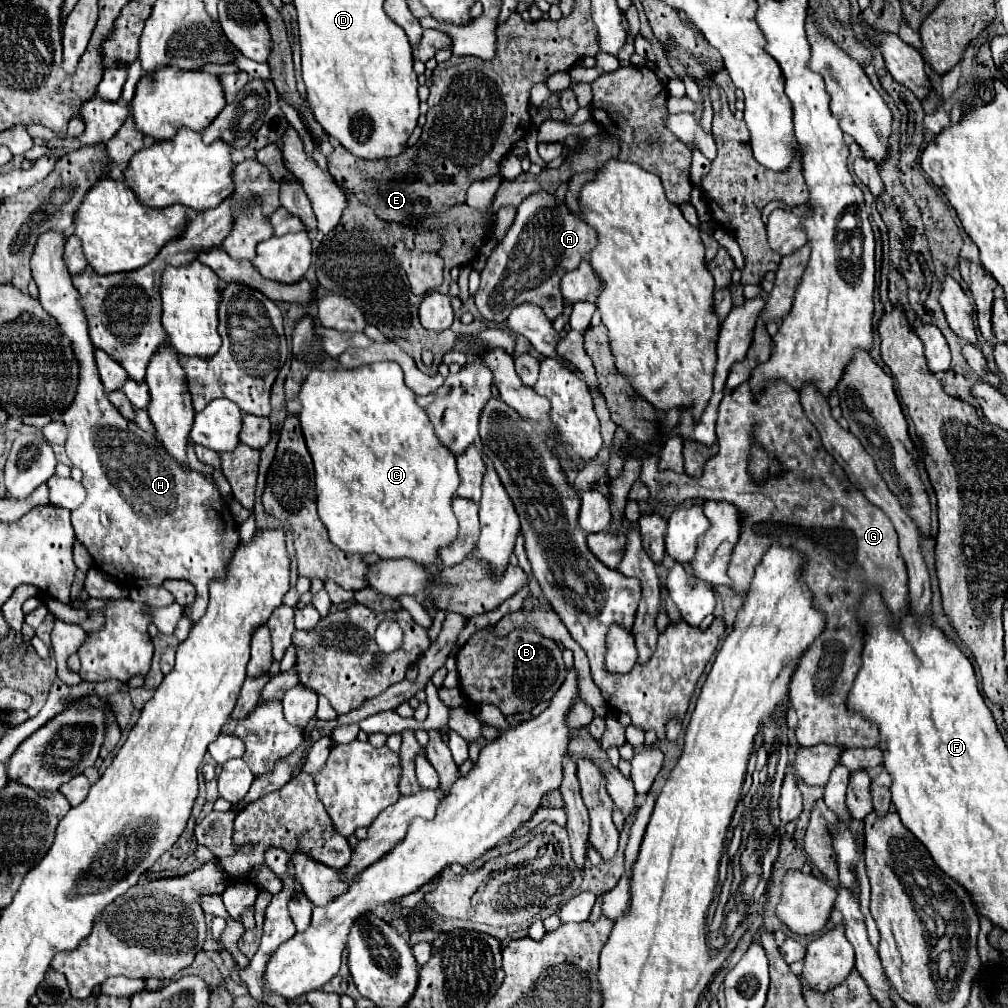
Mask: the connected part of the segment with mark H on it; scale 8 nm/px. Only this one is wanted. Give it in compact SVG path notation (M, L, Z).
M46 231L38 237L30 267L32 277L40 291L42 307L58 321L62 331L72 339L76 357L80 359L80 383L74 397L74 403L62 415L68 427L66 453L74 467L82 471L82 485L86 489L86 501L82 507L72 511L72 527L78 541L88 549L96 567L104 573L116 577L128 587L154 585L160 587L166 579L184 579L196 587L196 603L188 607L188 617L198 621L204 615L208 605L208 581L212 577L224 575L224 567L240 543L238 525L230 515L226 501L214 485L212 475L202 475L190 467L180 465L172 459L158 441L146 441L146 431L142 431L134 421L128 421L120 415L116 407L106 397L98 369L94 363L94 347L88 337L88 323L84 311L78 303L78 291L72 285L70 273L62 259L64 253L64 233Z

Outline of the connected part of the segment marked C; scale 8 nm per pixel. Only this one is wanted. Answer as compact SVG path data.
M380 361L372 363L370 367L358 367L354 371L344 371L344 369L334 369L334 371L320 371L314 369L306 377L302 389L300 389L300 401L302 401L302 411L300 411L300 425L302 433L308 445L308 451L314 461L314 479L316 479L316 503L318 503L318 515L322 523L328 529L330 541L346 551L346 553L376 553L380 559L412 559L414 563L420 563L422 567L430 567L438 563L438 551L442 547L448 547L456 535L458 535L458 521L452 513L450 501L456 497L458 489L458 473L456 473L456 459L454 453L436 437L434 427L422 407L416 405L416 395L406 387L402 369L398 363L392 361Z

